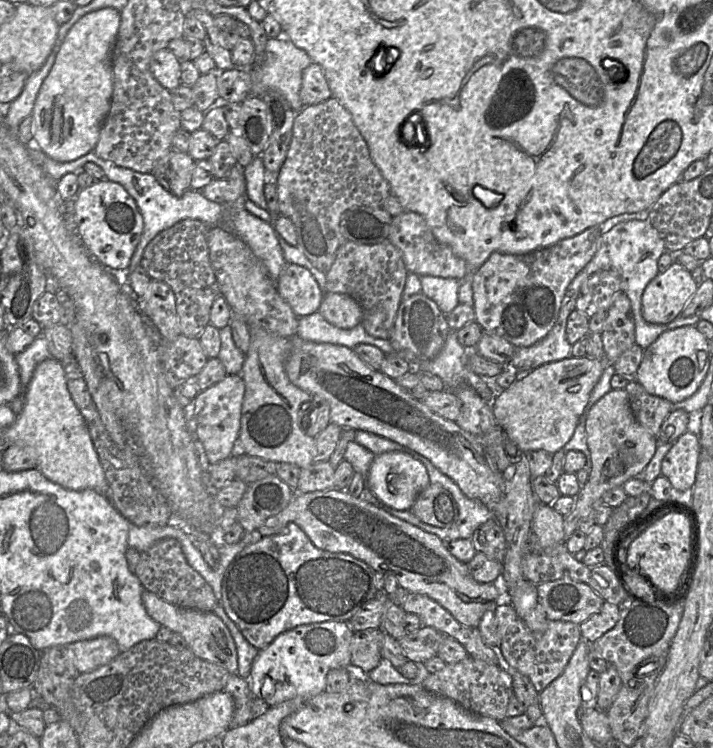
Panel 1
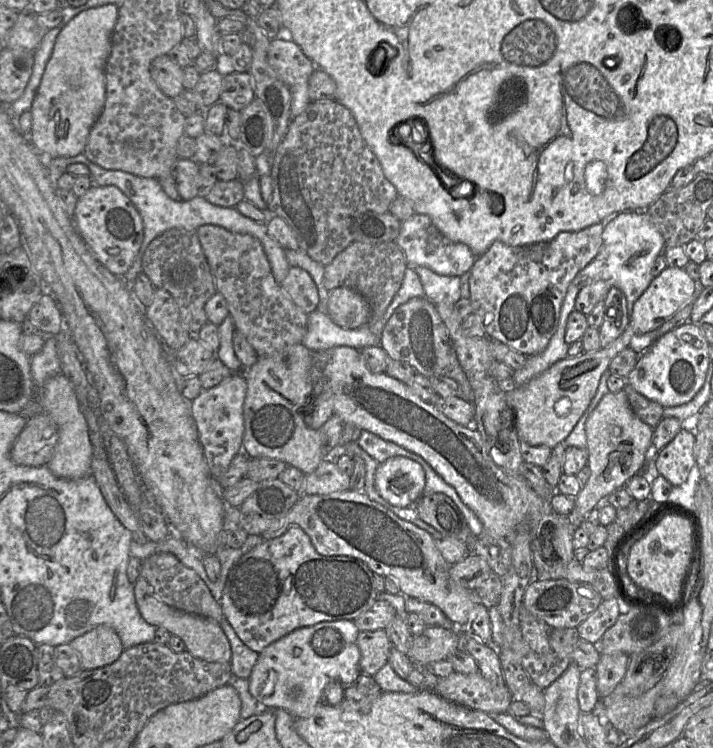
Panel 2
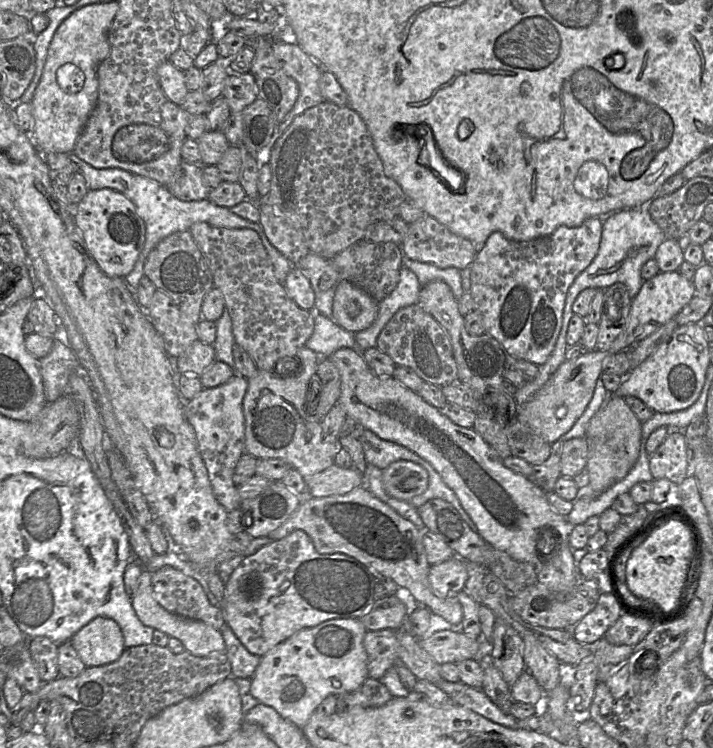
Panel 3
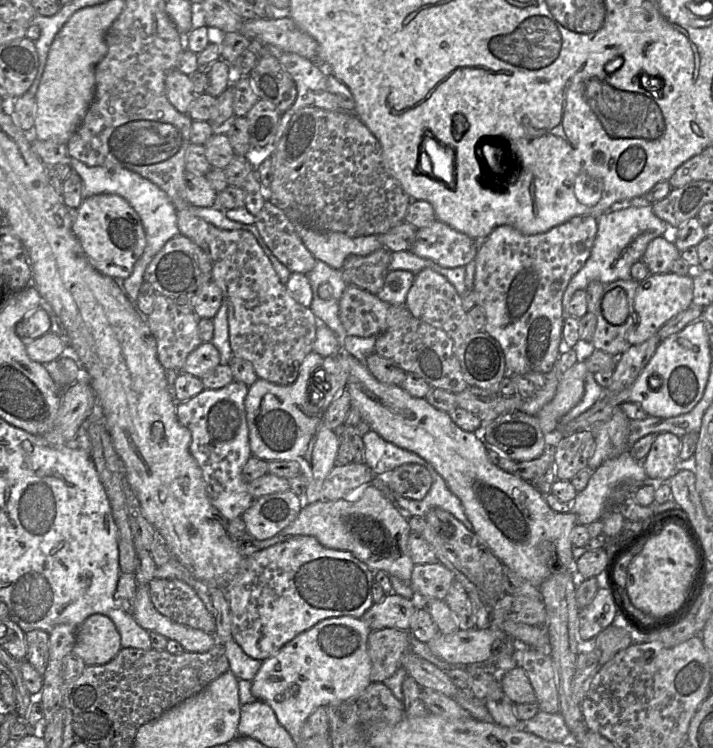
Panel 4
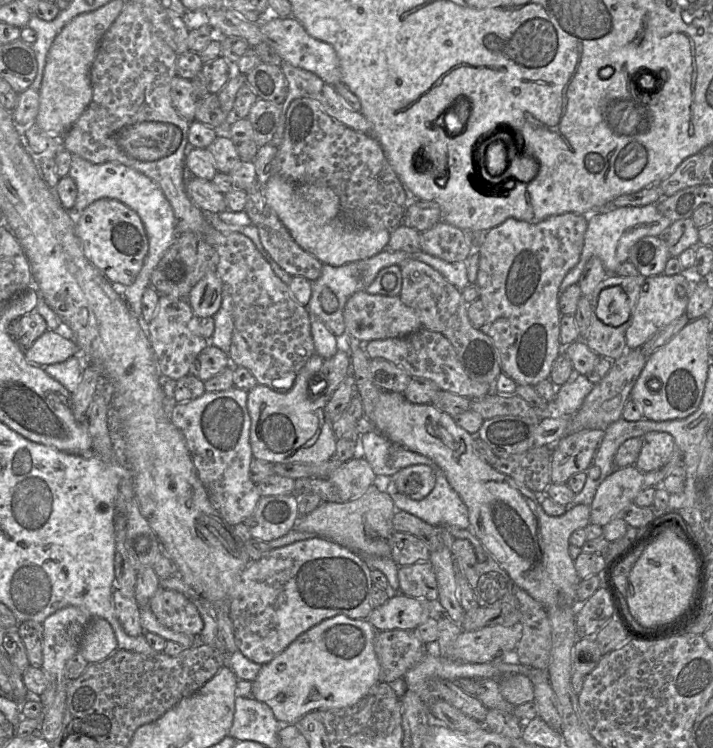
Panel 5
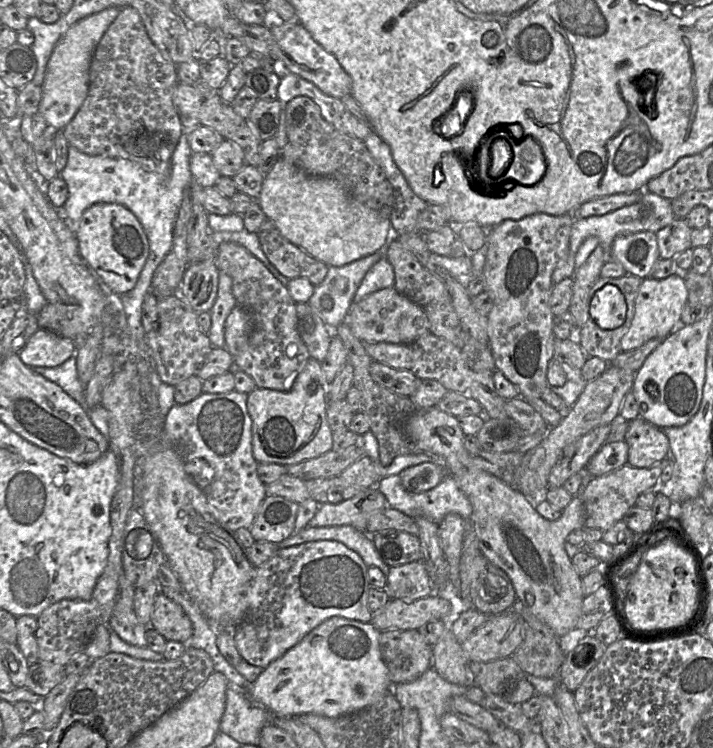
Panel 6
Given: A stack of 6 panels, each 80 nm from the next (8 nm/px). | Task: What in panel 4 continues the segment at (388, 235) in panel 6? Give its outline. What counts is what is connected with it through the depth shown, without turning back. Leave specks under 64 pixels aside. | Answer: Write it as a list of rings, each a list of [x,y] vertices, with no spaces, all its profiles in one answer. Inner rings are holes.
[[[293,222],[305,247],[316,260],[342,270],[349,255],[366,256],[383,247],[379,235],[349,237],[341,232],[317,231]]]

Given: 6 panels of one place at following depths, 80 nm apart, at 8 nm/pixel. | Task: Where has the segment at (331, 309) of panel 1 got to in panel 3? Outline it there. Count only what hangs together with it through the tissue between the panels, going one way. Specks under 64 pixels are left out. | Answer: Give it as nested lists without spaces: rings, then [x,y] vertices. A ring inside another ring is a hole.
[[[347,280],[338,283],[332,306],[332,320],[350,332],[360,332],[375,321],[379,303],[362,288]]]

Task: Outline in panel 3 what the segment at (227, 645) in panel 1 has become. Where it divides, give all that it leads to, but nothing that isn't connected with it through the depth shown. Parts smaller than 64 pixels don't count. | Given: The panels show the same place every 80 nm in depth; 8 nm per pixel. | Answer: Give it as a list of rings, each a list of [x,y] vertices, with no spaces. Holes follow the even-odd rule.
[[[143,570],[137,580],[137,588],[132,596],[132,607],[139,620],[148,627],[159,630],[181,641],[187,652],[195,656],[208,656],[215,652],[225,652],[226,647],[220,631],[197,620],[184,618],[165,610],[153,597],[151,573]]]

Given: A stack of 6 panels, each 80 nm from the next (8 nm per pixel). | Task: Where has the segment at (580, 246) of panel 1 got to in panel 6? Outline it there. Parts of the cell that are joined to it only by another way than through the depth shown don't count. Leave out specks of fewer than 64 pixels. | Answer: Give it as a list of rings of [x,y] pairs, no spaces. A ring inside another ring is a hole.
[[[537,213],[526,216],[519,220],[507,219],[496,226],[487,229],[487,255],[483,269],[483,277],[485,278],[484,291],[486,291],[493,300],[493,308],[489,312],[488,318],[488,338],[489,346],[495,361],[496,371],[500,371],[511,383],[513,383],[519,391],[519,396],[525,400],[533,398],[541,398],[542,393],[550,387],[547,382],[547,368],[554,354],[555,335],[553,333],[554,315],[549,306],[549,300],[554,286],[552,274],[554,270],[566,260],[569,253],[570,234],[575,218],[572,213],[564,215],[548,215],[545,213]]]

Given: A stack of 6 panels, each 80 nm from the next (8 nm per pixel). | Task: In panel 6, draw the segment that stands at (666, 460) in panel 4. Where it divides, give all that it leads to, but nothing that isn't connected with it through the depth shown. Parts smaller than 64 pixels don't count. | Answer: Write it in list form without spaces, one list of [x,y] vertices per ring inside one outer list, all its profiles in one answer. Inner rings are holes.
[[[640,416],[628,422],[624,437],[628,445],[627,464],[648,468],[669,456],[669,440],[662,429]]]

